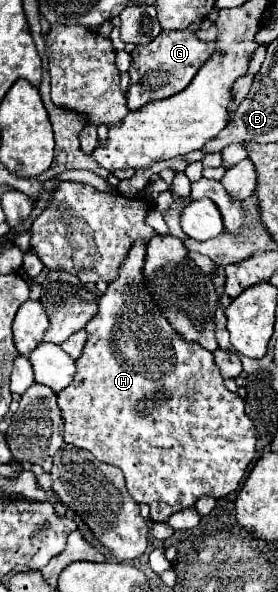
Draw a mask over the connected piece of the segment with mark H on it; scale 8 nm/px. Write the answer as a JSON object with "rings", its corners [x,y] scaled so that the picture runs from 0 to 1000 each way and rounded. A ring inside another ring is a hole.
{"rings":[[[493,405],[471,412],[450,439],[435,443],[428,449],[428,470],[406,473],[385,490],[371,493],[363,507],[356,507],[356,524],[349,530],[320,541],[320,547],[306,551],[313,557],[313,581],[306,581],[306,591],[291,598],[291,605],[277,608],[277,632],[263,639],[263,645],[219,659],[219,666],[205,666],[205,682],[212,682],[212,693],[219,693],[219,706],[227,706],[227,743],[241,750],[263,750],[277,757],[299,757],[299,760],[320,760],[349,777],[378,780],[378,784],[406,784],[421,787],[442,804],[450,804],[450,814],[457,814],[457,828],[464,834],[478,838],[486,848],[522,848],[536,851],[543,858],[543,878],[558,882],[594,882],[615,868],[644,865],[644,861],[665,861],[665,858],[694,858],[701,848],[723,841],[723,838],[766,838],[766,841],[802,841],[831,831],[845,831],[888,797],[888,787],[896,780],[910,777],[917,770],[917,753],[924,753],[924,740],[917,740],[917,720],[910,713],[896,709],[896,703],[881,699],[874,686],[881,679],[824,662],[809,652],[802,652],[802,639],[788,632],[788,622],[773,618],[766,611],[766,598],[737,588],[723,588],[709,578],[673,578],[658,574],[658,568],[637,564],[637,557],[601,544],[601,537],[579,530],[579,524],[558,517],[543,497],[529,493],[529,483],[522,483],[522,470],[514,470],[514,449],[522,449],[522,419],[529,419],[529,409],[514,405]]]}

